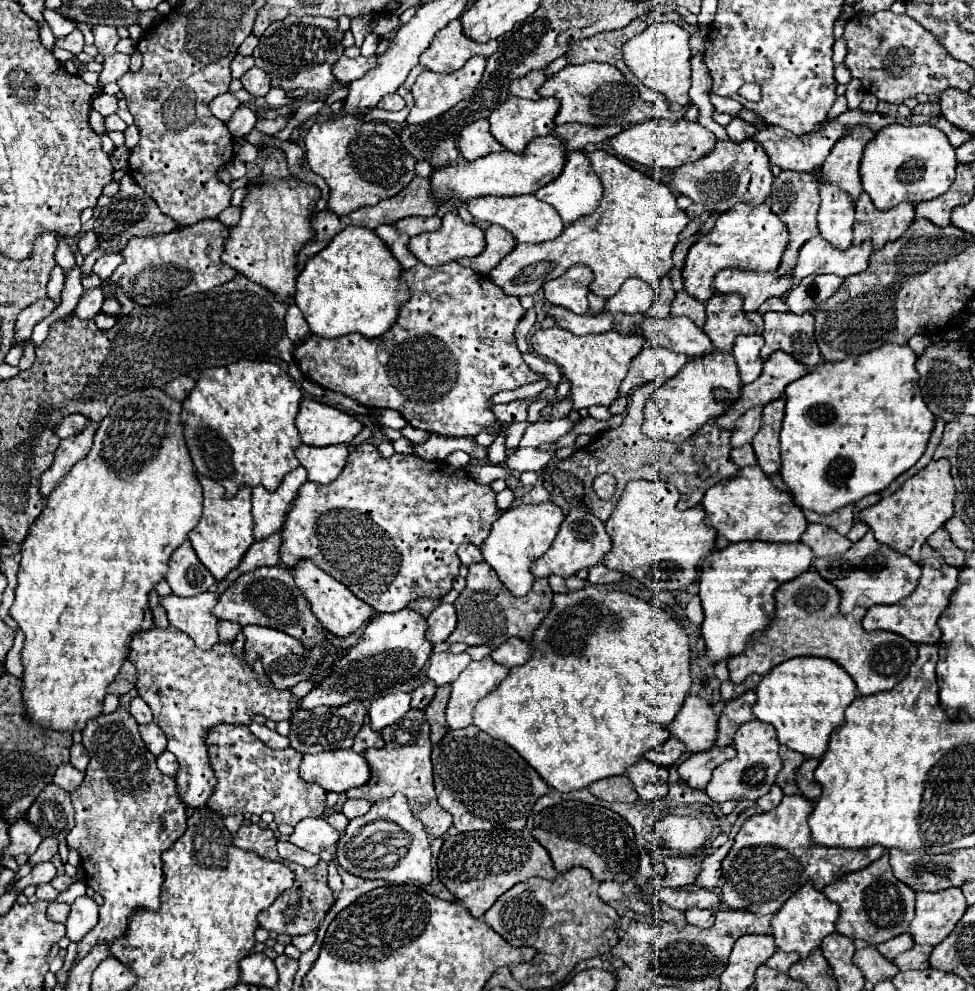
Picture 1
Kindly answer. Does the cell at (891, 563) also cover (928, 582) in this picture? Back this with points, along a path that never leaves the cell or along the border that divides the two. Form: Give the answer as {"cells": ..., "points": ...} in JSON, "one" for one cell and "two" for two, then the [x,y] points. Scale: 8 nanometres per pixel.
{"cells":"two","points":[[867,609],[878,604],[892,605],[899,603],[899,601],[909,597],[917,588],[919,577],[921,577],[921,566],[918,563]]}

